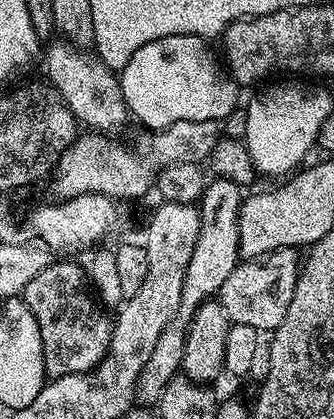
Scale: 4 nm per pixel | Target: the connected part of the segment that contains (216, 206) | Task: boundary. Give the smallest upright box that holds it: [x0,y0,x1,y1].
[137,176,244,403]

